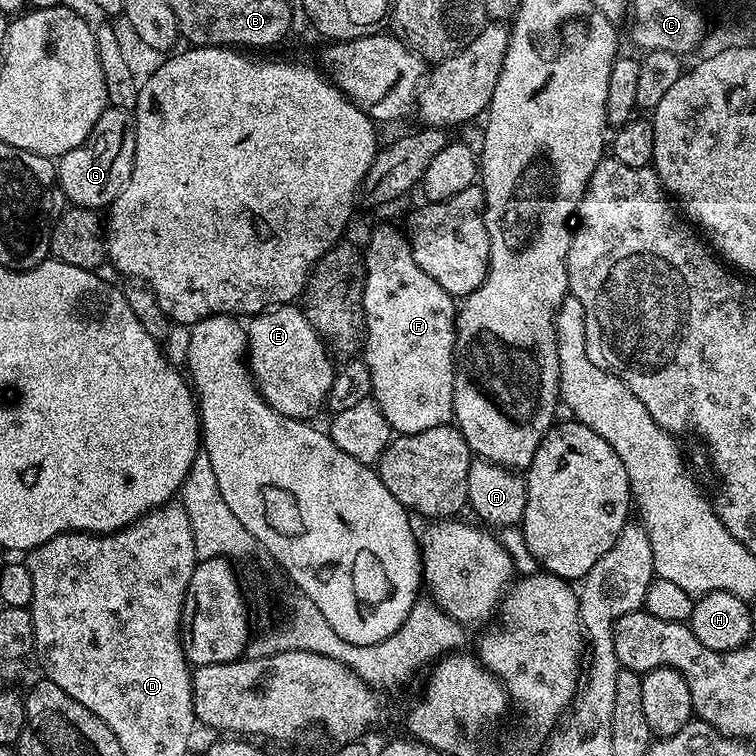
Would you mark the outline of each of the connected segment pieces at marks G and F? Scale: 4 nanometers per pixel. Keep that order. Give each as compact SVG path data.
M111 106L105 108L102 118L94 122L94 130L90 130L86 142L59 157L58 179L65 201L77 208L93 210L104 210L111 206L132 173L135 145L136 121L133 113Z
M384 224L372 232L364 254L364 326L362 359L370 372L371 399L382 410L393 433L401 436L434 430L434 426L452 424L454 417L454 374L456 373L457 301L426 270L414 262L412 246L403 231Z

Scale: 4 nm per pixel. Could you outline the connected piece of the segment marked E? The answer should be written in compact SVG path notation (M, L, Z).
M295 303L277 304L255 313L249 320L248 370L262 399L283 416L305 422L316 418L312 416L325 407L338 368L332 365L329 349L305 318L303 307Z

